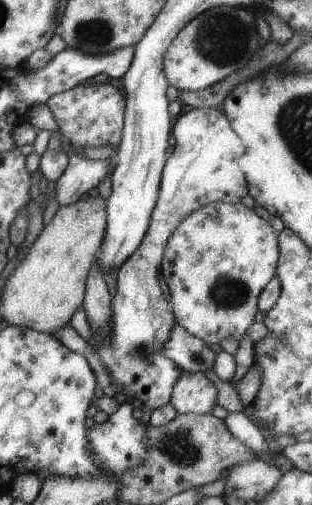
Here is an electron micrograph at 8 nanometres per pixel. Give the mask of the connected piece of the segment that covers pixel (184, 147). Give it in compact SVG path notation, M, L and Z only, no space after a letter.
M196 108L182 111L172 122L173 151L165 159L149 222L137 248L118 266L116 290L110 299L110 332L99 341L93 334L87 342L119 384L126 400L137 398L142 404L159 408L170 402L170 392L181 370L161 356L160 348L174 322L172 308L165 301L157 273L166 240L179 221L207 203L237 203L248 194L244 174L239 168L243 144L229 128L220 108Z

